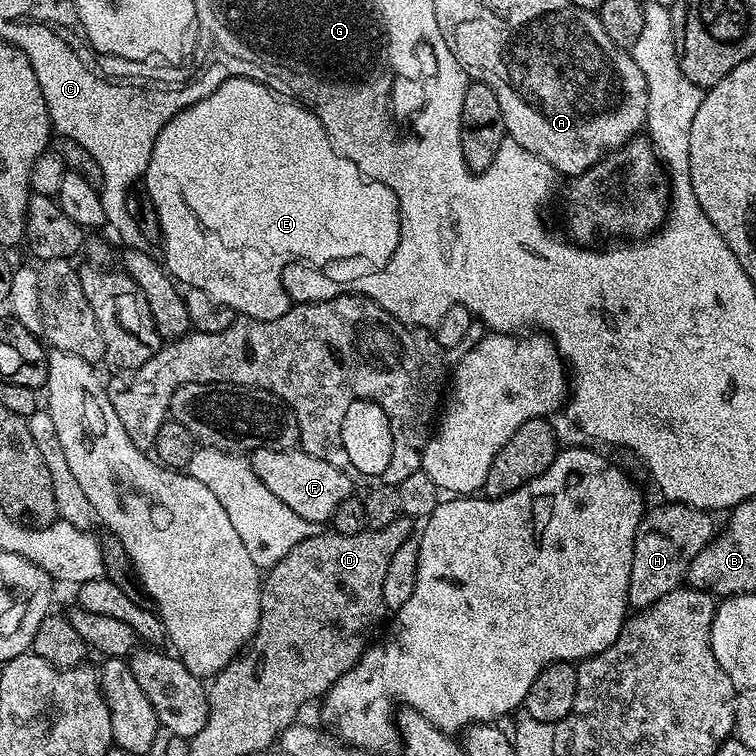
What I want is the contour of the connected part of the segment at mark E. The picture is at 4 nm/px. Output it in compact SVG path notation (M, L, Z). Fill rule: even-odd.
M245 76L239 77L238 82L217 84L209 91L206 98L194 102L188 108L183 108L178 114L174 114L174 118L170 118L170 122L166 122L166 126L162 126L154 142L154 150L150 154L146 170L142 173L142 188L150 194L150 202L154 202L154 210L160 223L158 244L159 247L164 247L162 263L168 269L168 275L188 288L206 290L206 294L218 298L218 302L226 302L226 306L230 306L241 317L249 320L282 318L282 314L286 314L286 310L291 308L294 302L284 289L280 268L274 266L265 272L252 272L251 266L247 264L248 256L242 249L227 248L224 245L230 243L232 239L249 240L260 248L268 247L270 251L277 252L280 256L293 256L296 260L305 260L308 263L305 265L308 266L324 266L320 264L332 264L335 260L369 260L372 266L383 266L394 254L400 237L400 207L394 190L390 190L382 182L368 179L360 172L358 166L354 166L354 162L350 162L345 156L340 156L334 150L322 122L311 108L306 108L291 98L285 98L279 92L273 92L266 85Z

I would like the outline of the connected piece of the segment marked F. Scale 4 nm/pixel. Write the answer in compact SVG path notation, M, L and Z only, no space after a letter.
M255 448L250 453L252 470L266 486L274 498L286 502L294 514L306 518L312 524L323 525L322 522L331 521L334 510L338 510L338 502L347 496L353 495L354 482L338 466L330 466L322 458L314 458L303 450L289 450L275 452L269 448Z

